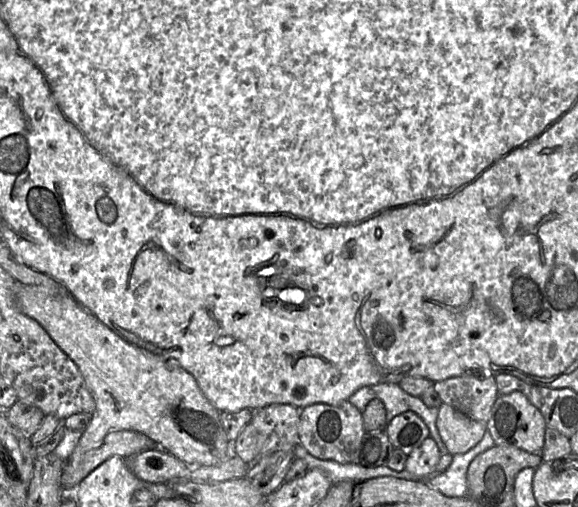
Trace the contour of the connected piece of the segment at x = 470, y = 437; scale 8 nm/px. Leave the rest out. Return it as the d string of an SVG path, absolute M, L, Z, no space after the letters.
M442 403L436 420L438 432L453 456L464 454L475 447L486 432L486 424L476 421Z

